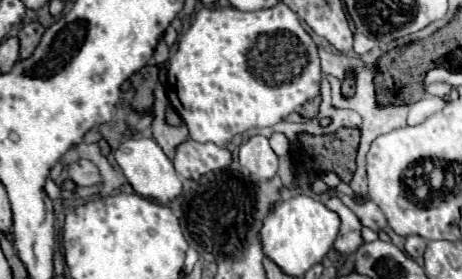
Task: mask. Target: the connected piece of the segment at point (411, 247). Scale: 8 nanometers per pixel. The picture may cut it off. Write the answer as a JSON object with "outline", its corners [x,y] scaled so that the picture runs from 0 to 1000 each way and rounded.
{"outline":[[[885,842],[881,864],[877,864],[877,900],[881,900],[894,928],[916,921],[920,885],[924,885],[924,864],[920,864],[916,849],[907,849],[907,842]]]}

